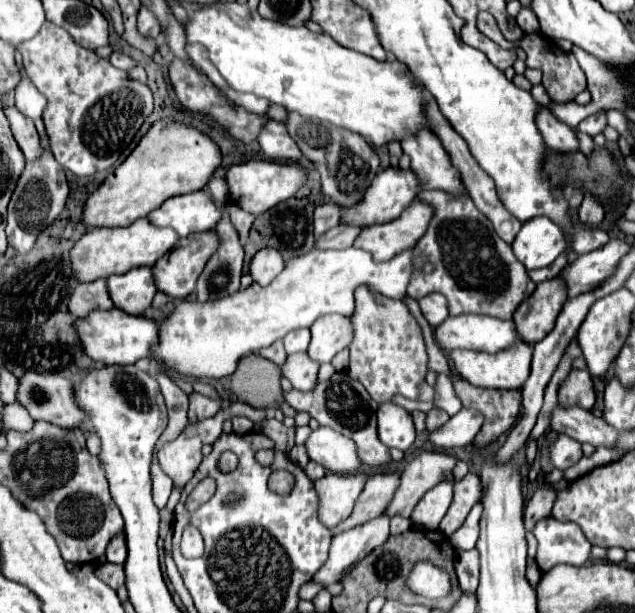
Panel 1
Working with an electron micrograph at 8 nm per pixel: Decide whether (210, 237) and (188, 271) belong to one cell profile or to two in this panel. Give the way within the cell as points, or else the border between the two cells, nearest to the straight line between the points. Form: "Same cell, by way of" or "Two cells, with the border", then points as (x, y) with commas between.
Same cell, by way of (195, 258)

